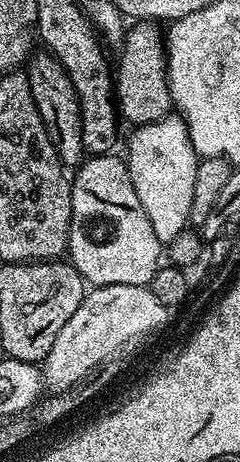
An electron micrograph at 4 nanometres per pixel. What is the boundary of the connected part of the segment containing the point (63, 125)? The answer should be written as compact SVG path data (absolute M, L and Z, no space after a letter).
M48 52L34 53L27 63L27 73L35 108L39 108L39 116L43 116L47 136L51 136L51 142L55 144L55 152L58 153L59 160L66 168L80 166L87 151L83 144L81 101L79 92L75 92L75 84L71 84L71 76L67 76L63 64L59 64L56 56Z

